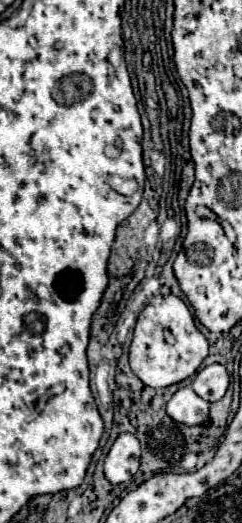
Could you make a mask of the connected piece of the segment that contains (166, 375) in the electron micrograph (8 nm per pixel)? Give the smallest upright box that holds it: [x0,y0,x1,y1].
[129,295,209,389]

